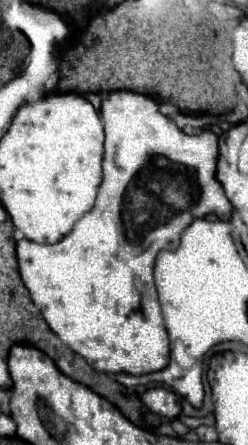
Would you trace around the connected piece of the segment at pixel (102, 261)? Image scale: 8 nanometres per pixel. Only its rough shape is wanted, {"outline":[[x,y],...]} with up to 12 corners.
{"outline":[[108,92],[104,176],[56,244],[16,256],[100,372],[170,360],[156,254],[232,206],[216,134]]}

